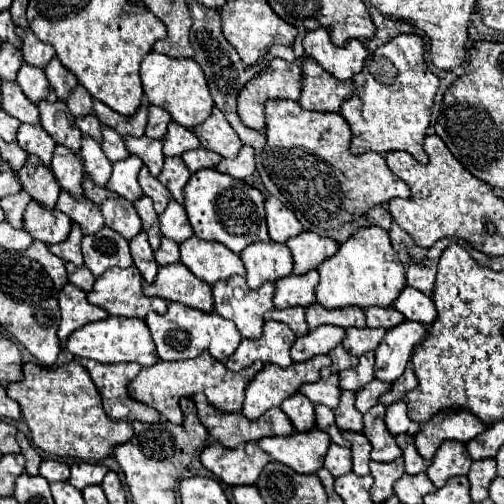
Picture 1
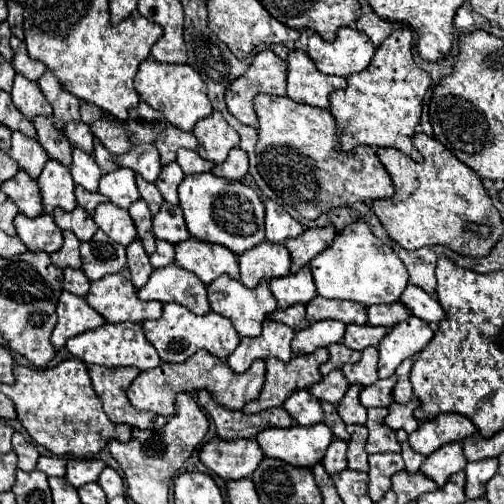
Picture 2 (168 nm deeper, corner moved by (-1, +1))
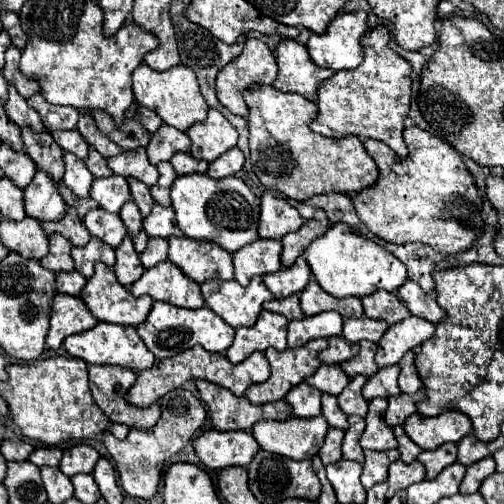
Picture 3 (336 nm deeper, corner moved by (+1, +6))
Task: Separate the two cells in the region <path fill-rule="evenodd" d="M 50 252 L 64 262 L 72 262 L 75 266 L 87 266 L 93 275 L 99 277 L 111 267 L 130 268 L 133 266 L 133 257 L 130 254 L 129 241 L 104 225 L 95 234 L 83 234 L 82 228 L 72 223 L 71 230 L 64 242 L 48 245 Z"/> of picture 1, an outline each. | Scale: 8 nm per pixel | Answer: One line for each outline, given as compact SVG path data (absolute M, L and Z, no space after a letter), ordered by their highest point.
M72 223L71 230L64 242L48 245L50 252L64 262L72 262L75 266L84 266L81 243L83 231L76 223Z
M104 225L95 234L86 234L81 243L84 266L99 277L111 267L130 268L133 257L130 254L129 241Z

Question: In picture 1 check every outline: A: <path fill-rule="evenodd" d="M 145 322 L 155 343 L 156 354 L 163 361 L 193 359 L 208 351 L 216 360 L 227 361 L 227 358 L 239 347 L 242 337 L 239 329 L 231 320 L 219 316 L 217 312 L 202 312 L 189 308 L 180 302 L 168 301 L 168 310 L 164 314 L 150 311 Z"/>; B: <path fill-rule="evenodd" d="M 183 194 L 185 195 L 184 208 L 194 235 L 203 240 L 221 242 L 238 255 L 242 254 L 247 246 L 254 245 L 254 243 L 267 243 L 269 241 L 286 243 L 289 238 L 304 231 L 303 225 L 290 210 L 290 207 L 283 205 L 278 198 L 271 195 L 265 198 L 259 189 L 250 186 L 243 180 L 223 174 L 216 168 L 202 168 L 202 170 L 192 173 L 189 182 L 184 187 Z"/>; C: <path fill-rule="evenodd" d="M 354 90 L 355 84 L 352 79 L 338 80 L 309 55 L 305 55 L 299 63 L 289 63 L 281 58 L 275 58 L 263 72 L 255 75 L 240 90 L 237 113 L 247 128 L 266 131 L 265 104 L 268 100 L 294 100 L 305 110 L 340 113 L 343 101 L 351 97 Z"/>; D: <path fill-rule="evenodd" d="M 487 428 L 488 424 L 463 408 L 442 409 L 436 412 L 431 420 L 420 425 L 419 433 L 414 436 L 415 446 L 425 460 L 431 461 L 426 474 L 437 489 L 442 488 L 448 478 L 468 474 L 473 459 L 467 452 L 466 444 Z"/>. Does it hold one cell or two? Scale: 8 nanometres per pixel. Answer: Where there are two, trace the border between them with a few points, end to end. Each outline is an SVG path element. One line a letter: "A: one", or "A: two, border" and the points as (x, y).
A: one
B: two, border (266, 198), (263, 202), (263, 209), (268, 235), (271, 240)
C: two, border (300, 63), (301, 91), (298, 100)
D: two, border (465, 445), (461, 441), (447, 439), (436, 450), (432, 461)

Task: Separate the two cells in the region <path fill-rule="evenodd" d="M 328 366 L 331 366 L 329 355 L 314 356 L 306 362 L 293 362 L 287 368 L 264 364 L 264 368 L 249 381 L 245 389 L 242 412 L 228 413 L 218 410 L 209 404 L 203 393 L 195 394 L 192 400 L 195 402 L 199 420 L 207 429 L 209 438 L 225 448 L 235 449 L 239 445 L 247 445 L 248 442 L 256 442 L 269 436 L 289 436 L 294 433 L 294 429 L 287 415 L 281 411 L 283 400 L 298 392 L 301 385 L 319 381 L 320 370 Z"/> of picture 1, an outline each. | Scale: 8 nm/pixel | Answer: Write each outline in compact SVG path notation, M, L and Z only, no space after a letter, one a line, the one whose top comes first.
M329 355L314 356L306 362L293 362L287 368L281 368L275 364L264 364L264 368L249 381L245 389L245 399L242 406L243 415L254 420L271 408L280 407L283 400L299 391L301 385L319 381L320 370L328 366L331 366Z
M198 393L192 396L195 402L199 420L207 429L207 433L211 440L216 441L218 444L225 446L225 448L235 449L239 445L247 445L248 442L256 442L261 438L269 436L289 436L294 433L293 424L280 407L274 407L267 412L264 412L259 418L251 420L243 415L242 412L223 412L209 404L207 397L203 393Z

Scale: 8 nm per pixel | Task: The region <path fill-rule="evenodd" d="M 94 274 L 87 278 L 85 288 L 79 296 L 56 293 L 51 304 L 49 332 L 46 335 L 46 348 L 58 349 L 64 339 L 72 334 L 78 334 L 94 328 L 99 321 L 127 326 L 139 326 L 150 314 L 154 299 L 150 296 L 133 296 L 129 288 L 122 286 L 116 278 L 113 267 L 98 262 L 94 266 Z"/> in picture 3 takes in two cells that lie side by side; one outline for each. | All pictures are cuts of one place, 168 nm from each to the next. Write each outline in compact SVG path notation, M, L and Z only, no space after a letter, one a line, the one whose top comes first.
M103 262L96 263L94 270L94 274L90 278L87 278L85 288L82 289L82 293L79 294L94 317L101 322L135 327L145 322L146 317L152 310L154 299L147 295L140 297L133 296L132 292L129 292L129 288L120 284L118 278L116 278L113 267L103 264Z
M56 293L51 304L46 348L58 349L67 336L90 330L98 322L80 296Z

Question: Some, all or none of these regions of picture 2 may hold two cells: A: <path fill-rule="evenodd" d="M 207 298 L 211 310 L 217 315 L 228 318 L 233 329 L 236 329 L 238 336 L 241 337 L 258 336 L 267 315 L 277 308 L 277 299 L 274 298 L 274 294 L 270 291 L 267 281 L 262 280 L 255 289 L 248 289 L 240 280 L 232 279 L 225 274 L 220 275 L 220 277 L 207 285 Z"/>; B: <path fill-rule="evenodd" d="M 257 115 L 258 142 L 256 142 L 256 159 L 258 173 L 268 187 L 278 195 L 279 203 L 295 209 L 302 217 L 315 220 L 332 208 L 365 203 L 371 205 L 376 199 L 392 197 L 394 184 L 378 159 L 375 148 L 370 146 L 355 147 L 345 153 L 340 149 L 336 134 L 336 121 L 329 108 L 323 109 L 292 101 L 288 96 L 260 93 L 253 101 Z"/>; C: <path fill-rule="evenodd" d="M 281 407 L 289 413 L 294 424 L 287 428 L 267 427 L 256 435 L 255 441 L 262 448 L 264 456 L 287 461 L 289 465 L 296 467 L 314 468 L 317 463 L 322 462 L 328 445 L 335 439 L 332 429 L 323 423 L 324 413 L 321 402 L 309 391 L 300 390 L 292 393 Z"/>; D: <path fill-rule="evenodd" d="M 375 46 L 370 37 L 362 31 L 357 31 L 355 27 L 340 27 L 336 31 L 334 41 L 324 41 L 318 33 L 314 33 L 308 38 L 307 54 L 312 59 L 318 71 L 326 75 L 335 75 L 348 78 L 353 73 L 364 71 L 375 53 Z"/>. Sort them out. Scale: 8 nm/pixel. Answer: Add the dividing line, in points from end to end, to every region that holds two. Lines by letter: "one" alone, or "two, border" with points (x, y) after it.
A: one
B: one
C: two, border (322, 422), (309, 425), (294, 423)
D: one

